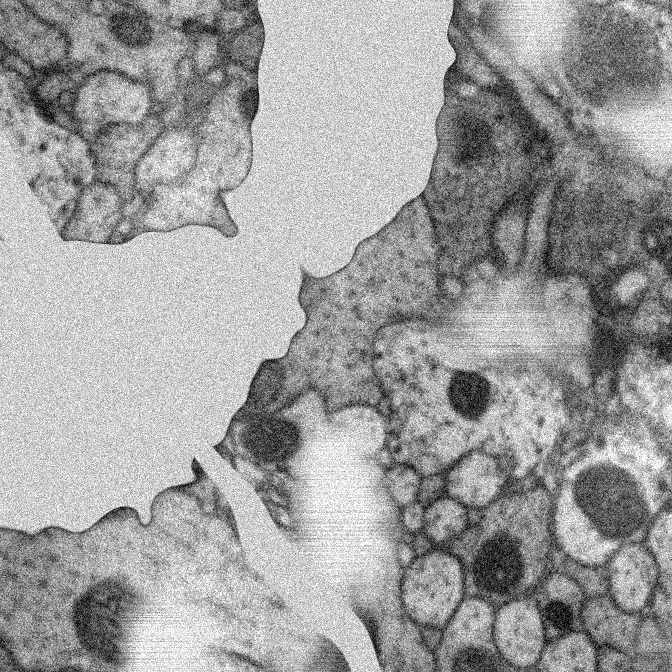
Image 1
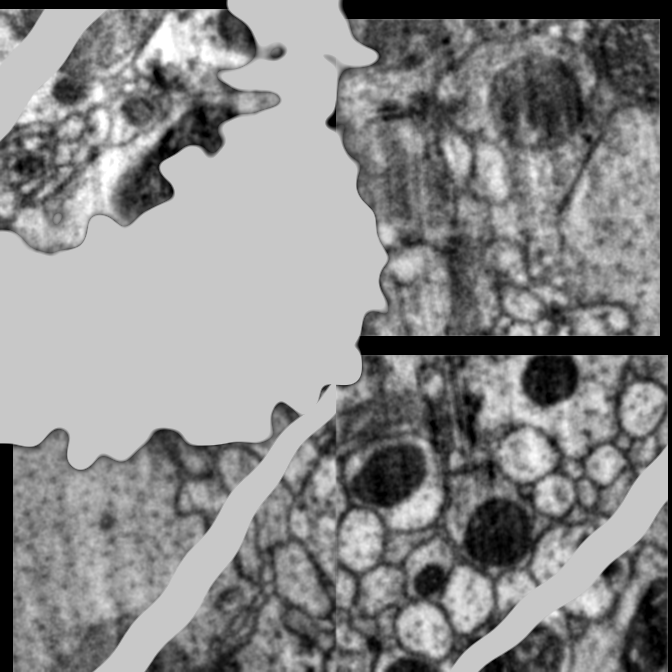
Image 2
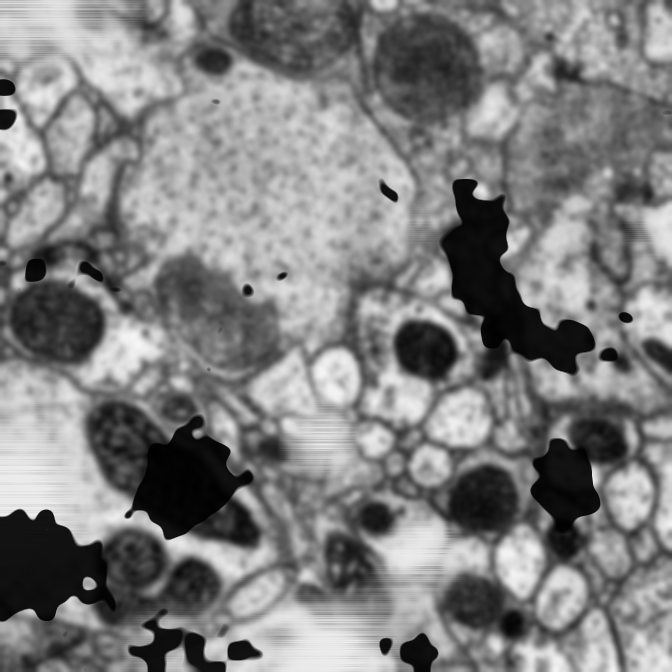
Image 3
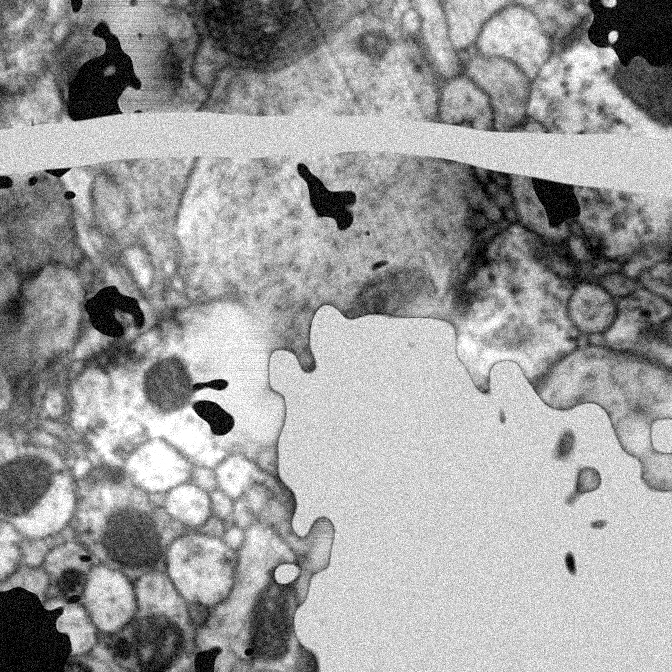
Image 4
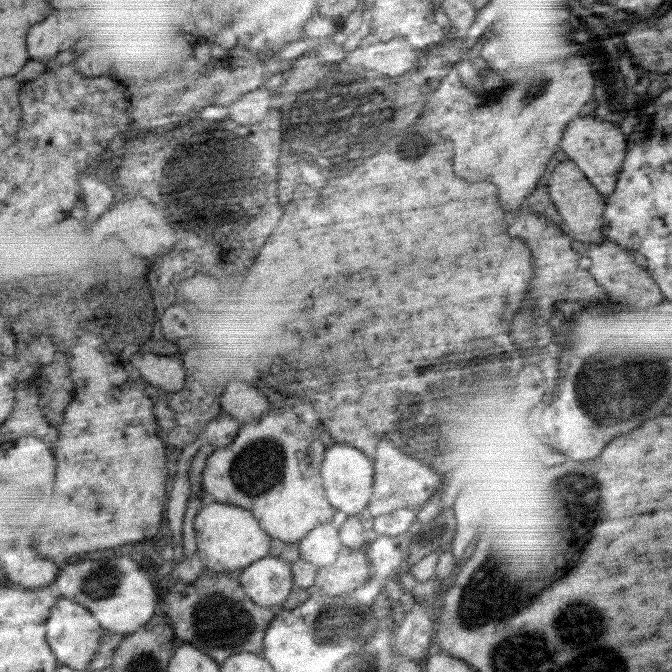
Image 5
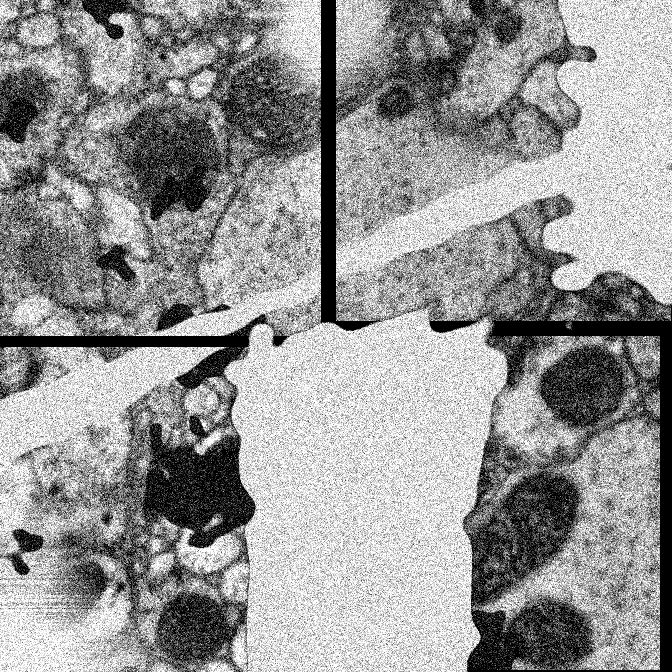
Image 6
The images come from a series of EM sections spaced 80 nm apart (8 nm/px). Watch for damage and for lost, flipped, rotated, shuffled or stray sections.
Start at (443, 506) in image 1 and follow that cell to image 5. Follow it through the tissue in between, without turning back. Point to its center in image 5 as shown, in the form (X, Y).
(269, 582)

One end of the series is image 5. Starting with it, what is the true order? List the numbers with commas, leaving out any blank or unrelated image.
5, 3, 6, 2, 4, 1

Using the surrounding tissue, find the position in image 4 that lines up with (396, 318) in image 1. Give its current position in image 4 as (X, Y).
(231, 297)

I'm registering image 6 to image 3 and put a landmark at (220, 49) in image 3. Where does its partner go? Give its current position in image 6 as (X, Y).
(379, 93)

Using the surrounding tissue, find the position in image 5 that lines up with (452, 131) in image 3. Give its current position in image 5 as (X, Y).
(200, 251)

